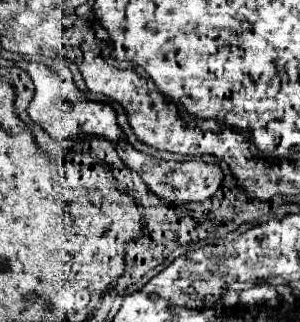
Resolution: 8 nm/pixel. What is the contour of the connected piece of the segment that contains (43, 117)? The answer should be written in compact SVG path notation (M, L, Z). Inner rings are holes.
M26 63L24 67L36 87L34 99L30 101L28 107L28 115L30 119L40 125L46 133L50 133L56 139L66 139L66 137L76 137L76 135L102 135L112 139L114 143L118 143L120 139L120 127L116 118L116 112L108 103L98 103L98 101L90 101L82 91L78 91L78 87L74 87L74 103L62 93L62 79L58 73L54 73L50 67L46 67L44 63Z

